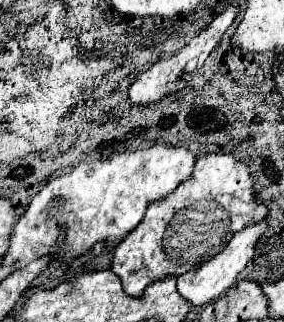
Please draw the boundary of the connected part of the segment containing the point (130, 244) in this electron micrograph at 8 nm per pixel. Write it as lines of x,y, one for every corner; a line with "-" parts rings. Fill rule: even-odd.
232,154
202,156
202,158
198,158
190,178
180,182
178,188
170,196
150,202
144,220
116,248
112,270
116,276
120,276
124,292
128,296
140,296
148,284
162,280
170,274
180,276
186,270
194,268
196,264
210,260
218,250
222,250
222,246
226,246
226,242
238,230
242,230
242,226
246,226
246,222
256,222
258,218
266,218
266,216
268,216
268,206
256,198
252,174
250,174
246,162
242,162
240,158
236,158

